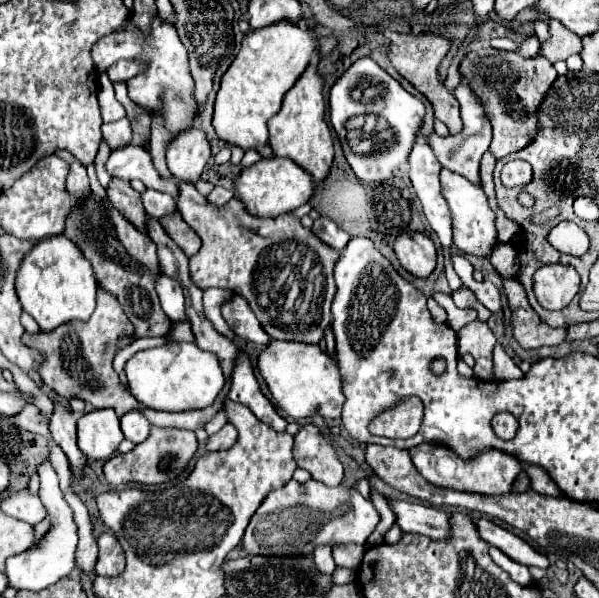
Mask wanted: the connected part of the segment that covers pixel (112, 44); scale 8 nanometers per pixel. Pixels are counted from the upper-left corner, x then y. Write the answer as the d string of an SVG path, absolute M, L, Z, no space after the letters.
M159 16L153 20L151 36L143 36L131 22L127 22L125 32L107 34L107 38L99 38L93 46L93 62L95 66L110 67L112 64L125 58L145 58L149 62L149 68L131 78L129 84L129 98L145 108L151 108L153 112L161 110L171 134L179 134L185 128L191 128L197 124L197 102L193 98L193 78L189 74L189 58L187 50L183 48L175 28L167 22L163 22Z

